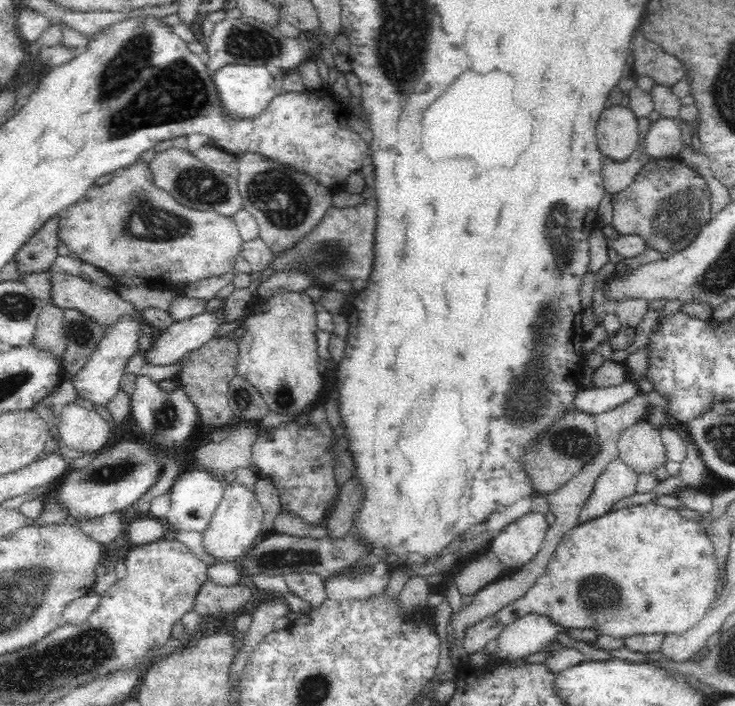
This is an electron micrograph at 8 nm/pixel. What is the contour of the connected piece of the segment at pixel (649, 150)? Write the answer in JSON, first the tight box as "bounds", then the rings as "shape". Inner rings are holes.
{"bounds":[641,116,683,159],"shape":[[[661,116],[655,122],[651,122],[641,144],[642,150],[649,157],[656,159],[678,157],[683,147],[682,131],[678,120]]]}

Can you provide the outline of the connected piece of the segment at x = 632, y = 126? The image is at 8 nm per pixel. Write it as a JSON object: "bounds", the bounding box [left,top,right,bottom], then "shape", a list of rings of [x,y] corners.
{"bounds":[596,104,640,161],"shape":[[[608,104],[599,114],[596,130],[602,155],[624,161],[632,152],[640,149],[638,116],[629,105]]]}

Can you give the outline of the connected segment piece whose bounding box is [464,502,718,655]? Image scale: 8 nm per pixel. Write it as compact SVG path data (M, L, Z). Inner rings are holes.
M653 502L638 504L638 506L624 506L618 510L610 510L607 513L589 520L586 524L570 529L558 543L556 550L549 559L547 569L542 576L536 579L536 582L524 593L524 596L517 598L514 602L507 604L501 608L493 617L484 619L476 628L468 630L466 643L464 643L468 655L480 652L488 642L495 640L508 622L512 622L514 618L524 616L524 614L547 612L549 616L553 616L562 627L570 627L574 629L584 629L586 627L597 628L603 634L612 635L613 637L626 637L634 634L653 634L653 632L682 632L696 625L696 622L704 616L704 612L710 602L716 596L716 586L718 586L718 565L716 562L716 554L710 539L706 536L705 531L696 521L688 520L682 517L672 508L657 505Z

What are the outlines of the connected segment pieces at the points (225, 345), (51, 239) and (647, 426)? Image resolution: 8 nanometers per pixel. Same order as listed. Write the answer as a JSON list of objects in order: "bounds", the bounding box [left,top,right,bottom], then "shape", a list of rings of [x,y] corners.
[{"bounds":[181,336,234,428],"shape":[[[232,336],[212,337],[198,350],[186,355],[188,358],[185,367],[181,370],[181,379],[185,389],[190,393],[192,400],[199,410],[200,422],[208,427],[222,428],[233,418],[233,410],[228,402],[228,380],[234,374],[234,338]]]},{"bounds":[10,215,62,284],"shape":[[[54,215],[48,218],[48,221],[45,221],[34,235],[26,238],[26,242],[14,252],[10,260],[14,259],[18,270],[15,282],[22,284],[25,276],[46,272],[55,266],[56,249],[62,243],[58,238],[57,223]]]},{"bounds":[618,418,667,472],"shape":[[[646,418],[634,420],[618,438],[619,457],[635,470],[653,472],[667,454],[655,426]]]}]

